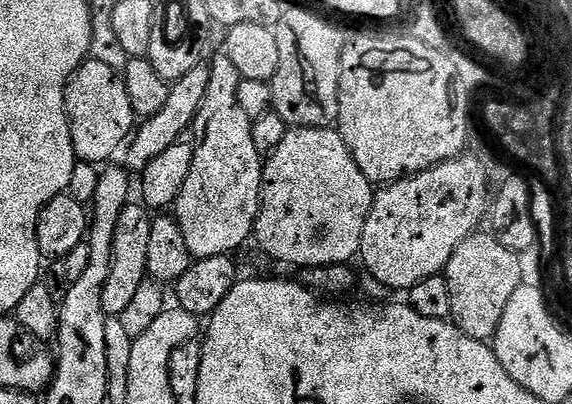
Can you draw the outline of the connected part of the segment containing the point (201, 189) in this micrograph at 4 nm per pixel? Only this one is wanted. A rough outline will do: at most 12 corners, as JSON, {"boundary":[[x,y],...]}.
{"boundary":[[224,51],[175,216],[196,260],[252,238],[263,155]]}

